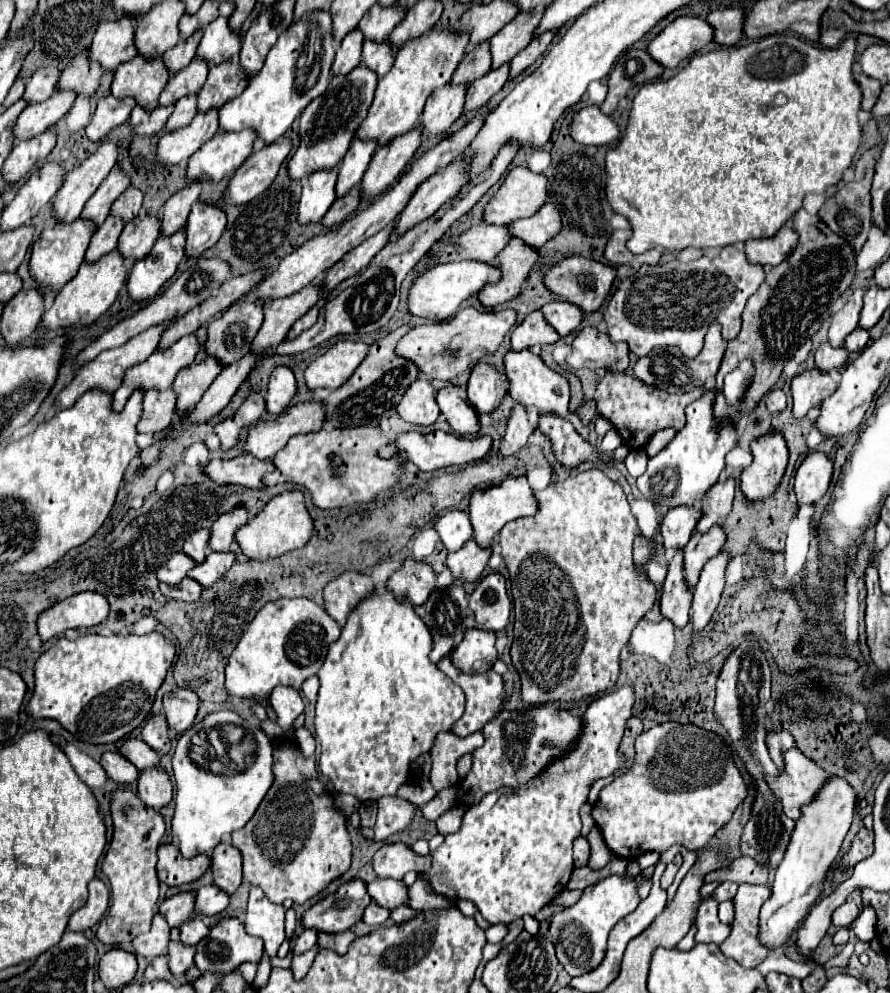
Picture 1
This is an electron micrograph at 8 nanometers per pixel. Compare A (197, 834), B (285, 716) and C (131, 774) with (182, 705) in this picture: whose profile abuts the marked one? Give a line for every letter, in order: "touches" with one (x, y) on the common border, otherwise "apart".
A: touches (186, 729)
B: apart
C: apart

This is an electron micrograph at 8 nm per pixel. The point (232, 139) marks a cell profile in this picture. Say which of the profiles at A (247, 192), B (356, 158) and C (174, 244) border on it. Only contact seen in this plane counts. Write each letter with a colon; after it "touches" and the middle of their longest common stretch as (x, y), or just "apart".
A: touches (241, 164)
B: apart
C: apart

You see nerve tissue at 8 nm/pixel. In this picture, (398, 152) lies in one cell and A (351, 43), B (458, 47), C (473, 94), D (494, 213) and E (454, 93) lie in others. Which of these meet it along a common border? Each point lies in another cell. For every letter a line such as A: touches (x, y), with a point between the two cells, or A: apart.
A: apart
B: touches (397, 137)
C: apart
D: apart
E: touches (420, 132)

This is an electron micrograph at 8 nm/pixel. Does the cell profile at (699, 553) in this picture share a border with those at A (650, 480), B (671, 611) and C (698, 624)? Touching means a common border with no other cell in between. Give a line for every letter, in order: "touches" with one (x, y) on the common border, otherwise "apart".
A: apart
B: touches (683, 570)
C: touches (703, 568)

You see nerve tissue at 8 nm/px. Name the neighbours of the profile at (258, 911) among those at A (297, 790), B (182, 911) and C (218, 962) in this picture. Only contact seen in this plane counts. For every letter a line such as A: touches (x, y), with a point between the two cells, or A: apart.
A: touches (266, 895)
B: apart
C: touches (253, 935)

